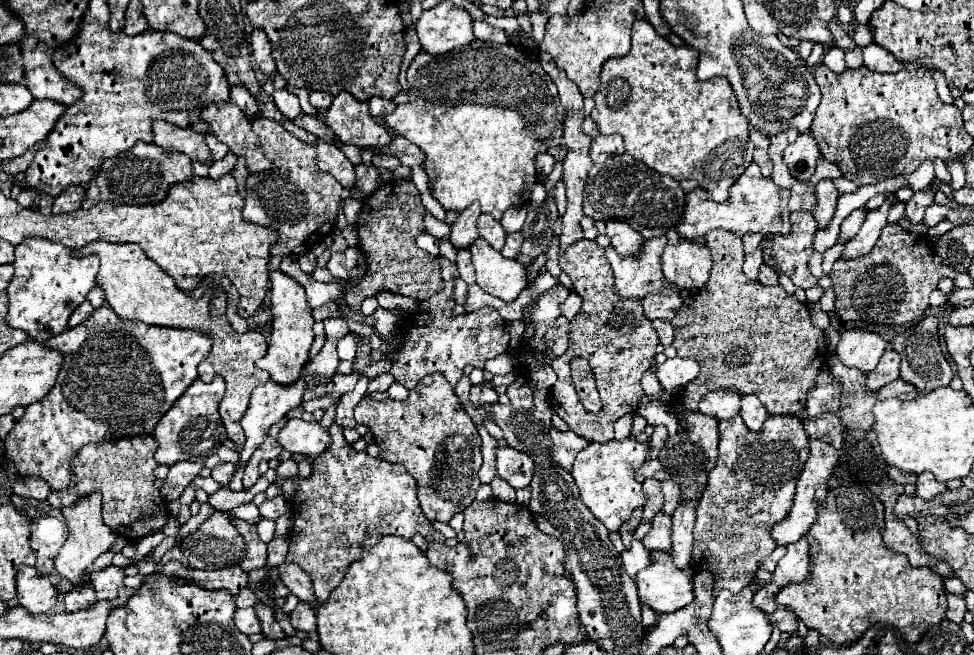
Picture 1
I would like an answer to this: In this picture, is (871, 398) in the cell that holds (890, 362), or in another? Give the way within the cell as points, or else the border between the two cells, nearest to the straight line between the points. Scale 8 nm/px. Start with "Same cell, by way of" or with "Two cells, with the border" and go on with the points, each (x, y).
Two cells, with the border (867, 373), (866, 388), (868, 388), (868, 390), (871, 391), (878, 391), (880, 388), (886, 386), (886, 384), (894, 383), (897, 379), (899, 379)

